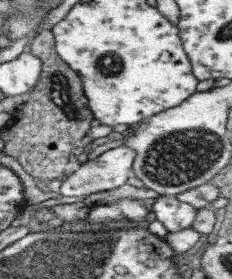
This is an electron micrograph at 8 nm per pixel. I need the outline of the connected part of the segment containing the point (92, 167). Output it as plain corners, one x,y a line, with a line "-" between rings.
122,145
105,151
94,160
83,162
61,184
60,194
79,197
121,187
133,175
135,155
134,149

